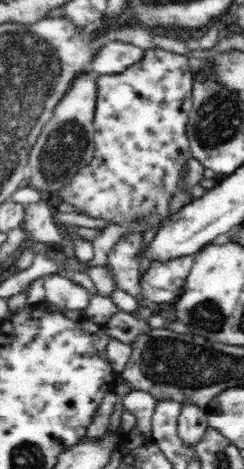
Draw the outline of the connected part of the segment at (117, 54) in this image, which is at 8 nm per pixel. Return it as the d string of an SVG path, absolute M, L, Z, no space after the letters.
M122 41L109 42L99 48L98 55L91 60L95 74L115 74L127 70L132 64L139 62L144 50L130 43Z

